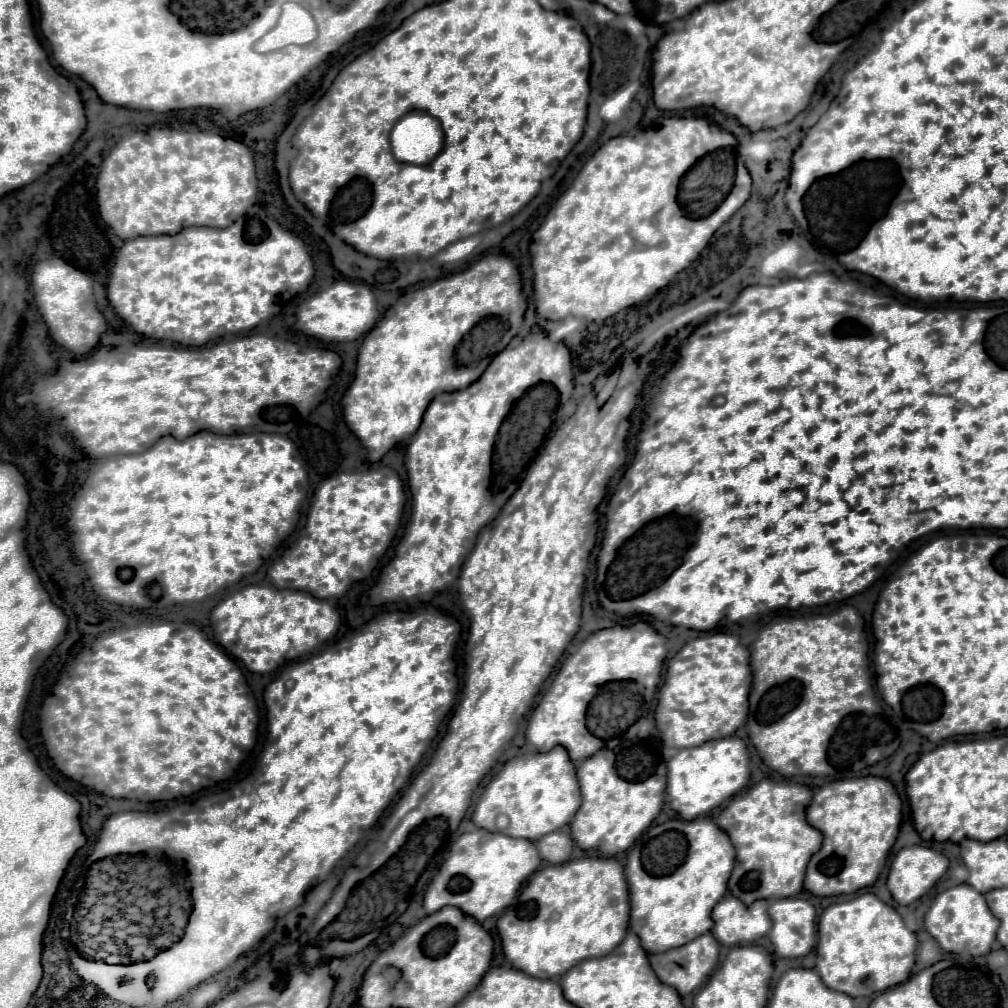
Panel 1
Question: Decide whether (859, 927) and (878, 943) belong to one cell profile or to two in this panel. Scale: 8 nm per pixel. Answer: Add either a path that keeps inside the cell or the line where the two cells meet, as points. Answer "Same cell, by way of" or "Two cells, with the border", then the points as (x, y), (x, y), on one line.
Same cell, by way of (872, 945)

